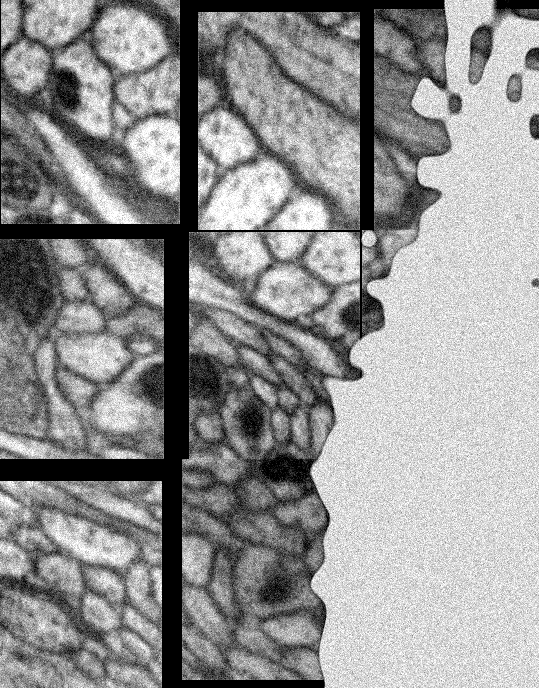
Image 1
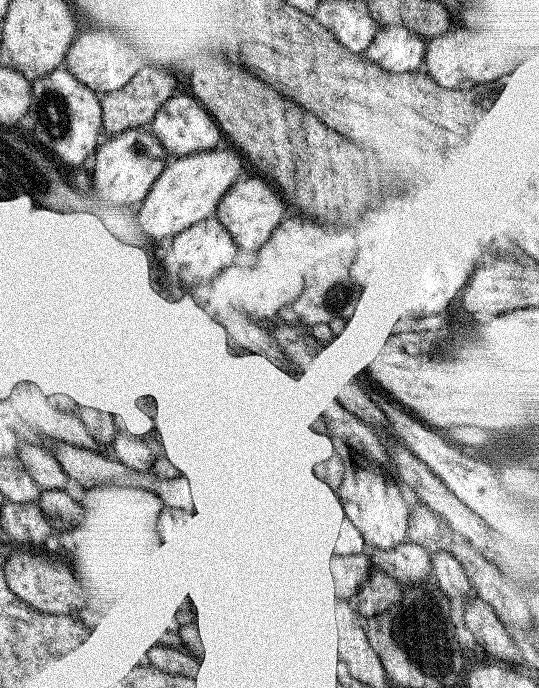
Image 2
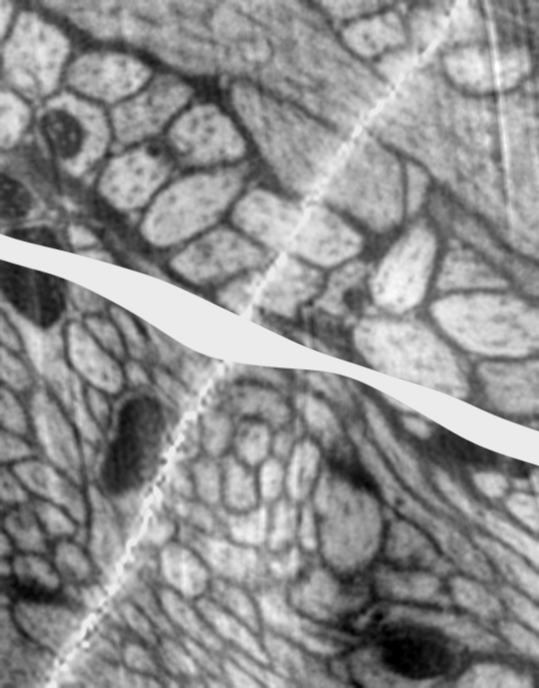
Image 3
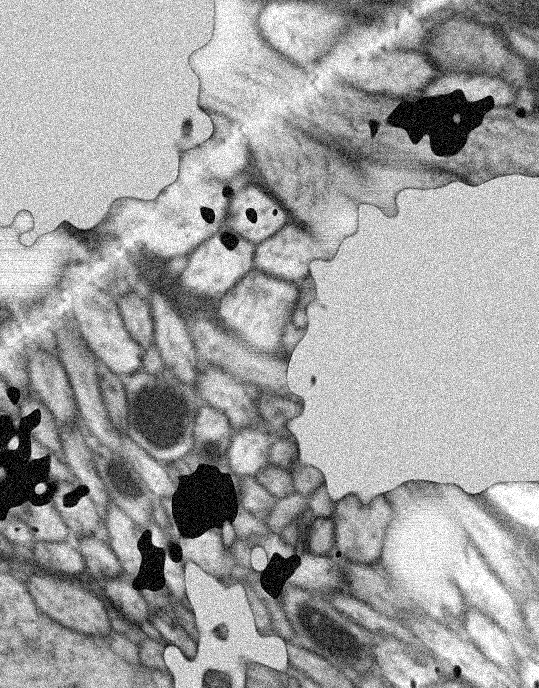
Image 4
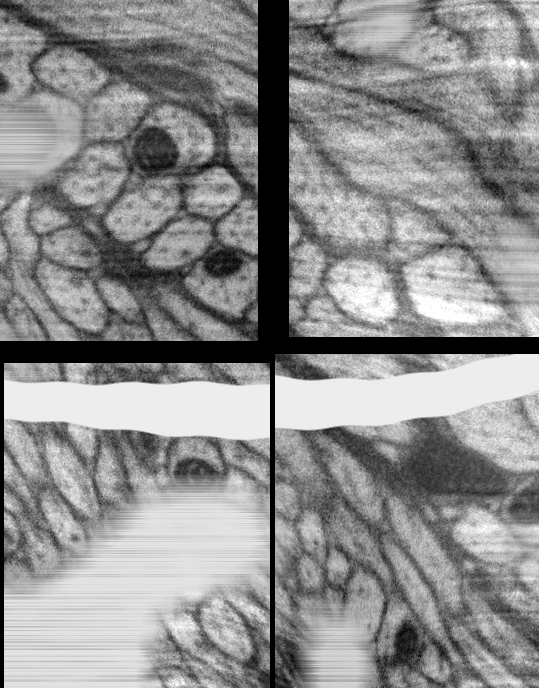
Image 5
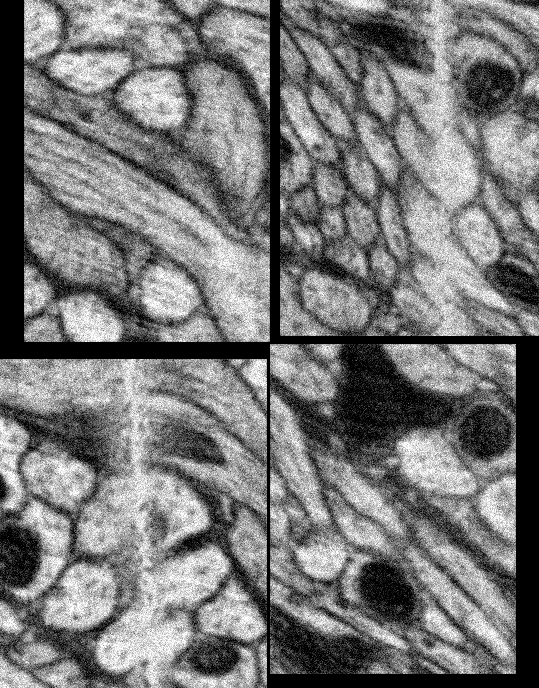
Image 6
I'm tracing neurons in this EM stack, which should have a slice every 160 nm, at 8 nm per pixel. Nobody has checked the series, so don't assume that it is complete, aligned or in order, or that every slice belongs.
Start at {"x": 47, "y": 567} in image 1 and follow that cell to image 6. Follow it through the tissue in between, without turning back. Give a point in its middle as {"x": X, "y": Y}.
{"x": 424, "y": 320}

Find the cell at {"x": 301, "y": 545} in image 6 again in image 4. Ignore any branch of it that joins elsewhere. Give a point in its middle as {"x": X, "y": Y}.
{"x": 362, "y": 516}

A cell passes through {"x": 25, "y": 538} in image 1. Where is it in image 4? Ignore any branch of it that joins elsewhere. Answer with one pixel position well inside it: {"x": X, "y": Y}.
{"x": 102, "y": 561}

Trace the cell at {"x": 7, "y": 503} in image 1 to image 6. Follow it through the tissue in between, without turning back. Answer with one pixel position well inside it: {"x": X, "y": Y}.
{"x": 362, "y": 225}

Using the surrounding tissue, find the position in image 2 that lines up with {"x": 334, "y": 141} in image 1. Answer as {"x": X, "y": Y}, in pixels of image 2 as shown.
{"x": 306, "y": 124}

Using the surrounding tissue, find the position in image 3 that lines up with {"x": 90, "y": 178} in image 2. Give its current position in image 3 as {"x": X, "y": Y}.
{"x": 108, "y": 178}

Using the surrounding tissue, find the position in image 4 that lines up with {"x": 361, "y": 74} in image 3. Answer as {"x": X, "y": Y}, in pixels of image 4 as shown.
{"x": 355, "y": 76}

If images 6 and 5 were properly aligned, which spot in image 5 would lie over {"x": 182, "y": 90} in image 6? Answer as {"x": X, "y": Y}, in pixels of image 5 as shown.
{"x": 439, "y": 51}

